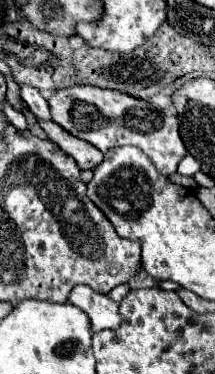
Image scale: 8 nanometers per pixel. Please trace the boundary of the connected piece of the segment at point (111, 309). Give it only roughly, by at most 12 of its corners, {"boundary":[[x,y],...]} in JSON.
{"boundary":[[76,285],[68,303],[80,307],[92,331],[118,329],[118,303]]}

